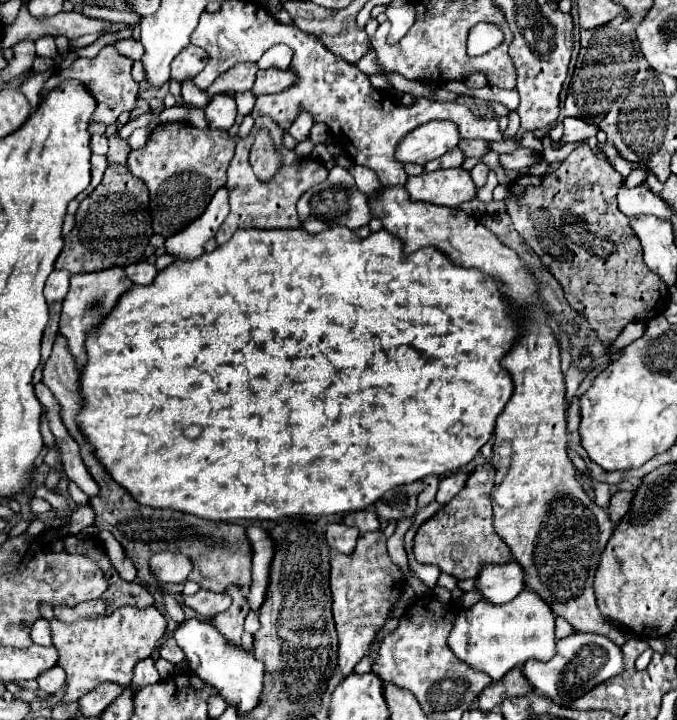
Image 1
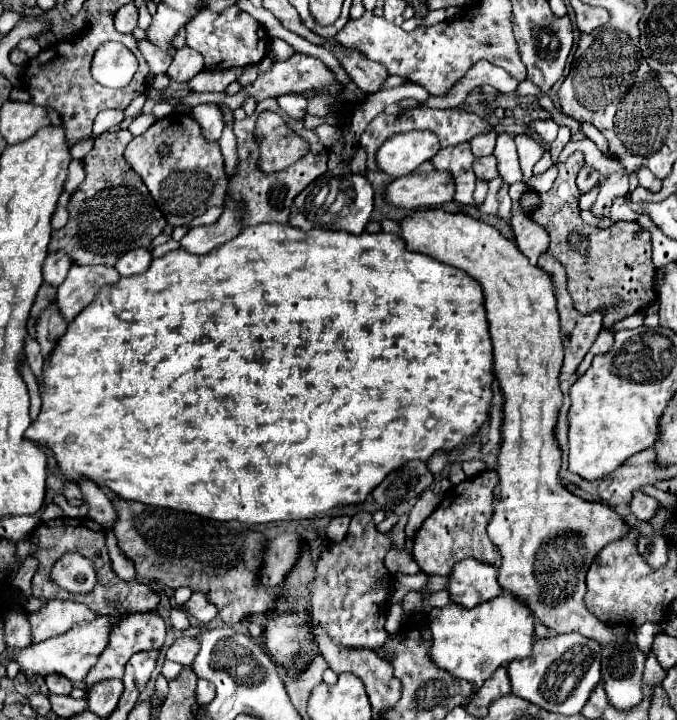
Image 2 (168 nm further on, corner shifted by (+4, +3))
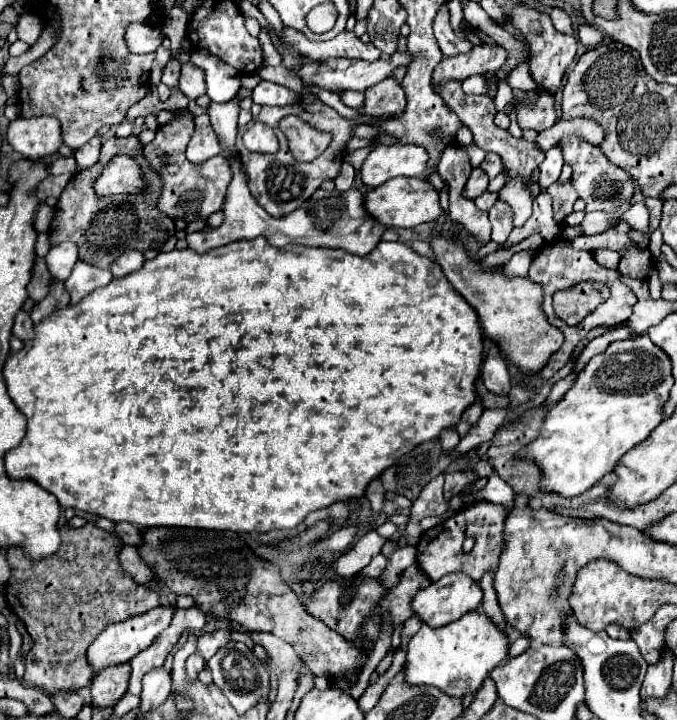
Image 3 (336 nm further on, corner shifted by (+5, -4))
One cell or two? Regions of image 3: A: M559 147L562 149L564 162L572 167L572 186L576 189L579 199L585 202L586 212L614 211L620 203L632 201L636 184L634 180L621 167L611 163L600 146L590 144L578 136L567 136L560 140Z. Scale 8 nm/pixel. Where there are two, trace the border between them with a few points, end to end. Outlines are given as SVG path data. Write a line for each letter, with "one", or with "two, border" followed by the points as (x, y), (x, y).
A: one

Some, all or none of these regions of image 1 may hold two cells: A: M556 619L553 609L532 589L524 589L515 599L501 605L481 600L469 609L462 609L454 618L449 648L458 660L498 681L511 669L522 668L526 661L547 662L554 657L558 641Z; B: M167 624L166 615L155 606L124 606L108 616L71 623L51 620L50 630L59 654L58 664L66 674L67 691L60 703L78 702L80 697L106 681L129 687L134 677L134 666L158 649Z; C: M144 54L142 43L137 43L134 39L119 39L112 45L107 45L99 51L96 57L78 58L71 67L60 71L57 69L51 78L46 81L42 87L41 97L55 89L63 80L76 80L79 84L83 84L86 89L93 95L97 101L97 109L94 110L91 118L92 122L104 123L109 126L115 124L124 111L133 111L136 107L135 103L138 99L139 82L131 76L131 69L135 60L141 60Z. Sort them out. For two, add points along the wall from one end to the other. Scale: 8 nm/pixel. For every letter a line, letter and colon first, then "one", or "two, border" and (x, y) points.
A: one
B: one
C: two, border (111, 45), (121, 54), (134, 61)

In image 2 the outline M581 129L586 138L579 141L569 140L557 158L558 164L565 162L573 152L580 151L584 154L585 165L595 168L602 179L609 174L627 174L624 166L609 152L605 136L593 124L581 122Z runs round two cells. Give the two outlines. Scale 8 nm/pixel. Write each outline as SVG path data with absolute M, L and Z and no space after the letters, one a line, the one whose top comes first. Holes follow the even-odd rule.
M581 122L581 129L586 137L596 144L602 154L605 154L610 158L617 159L613 154L611 154L611 152L609 152L609 145L607 144L607 140L605 140L605 136L603 136L603 134L593 126L593 124Z
M587 137L584 140L579 141L569 140L561 151L559 158L557 158L558 164L565 162L565 160L567 160L567 158L569 158L569 156L575 151L583 152L583 157L585 157L585 165L595 168L595 170L600 173L599 175L602 179L609 176L609 174L627 174L627 170L625 170L624 166L622 166L619 160L602 154L596 144Z

